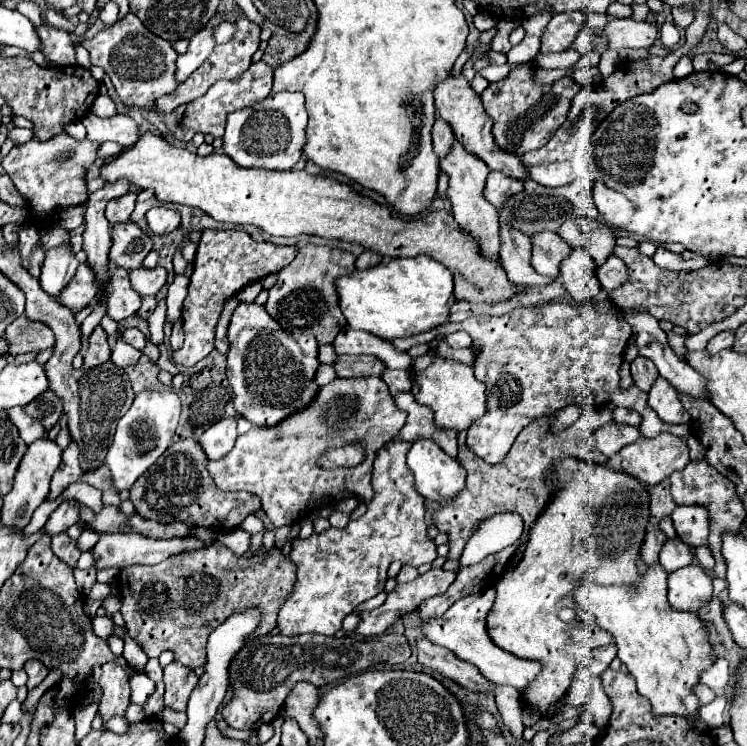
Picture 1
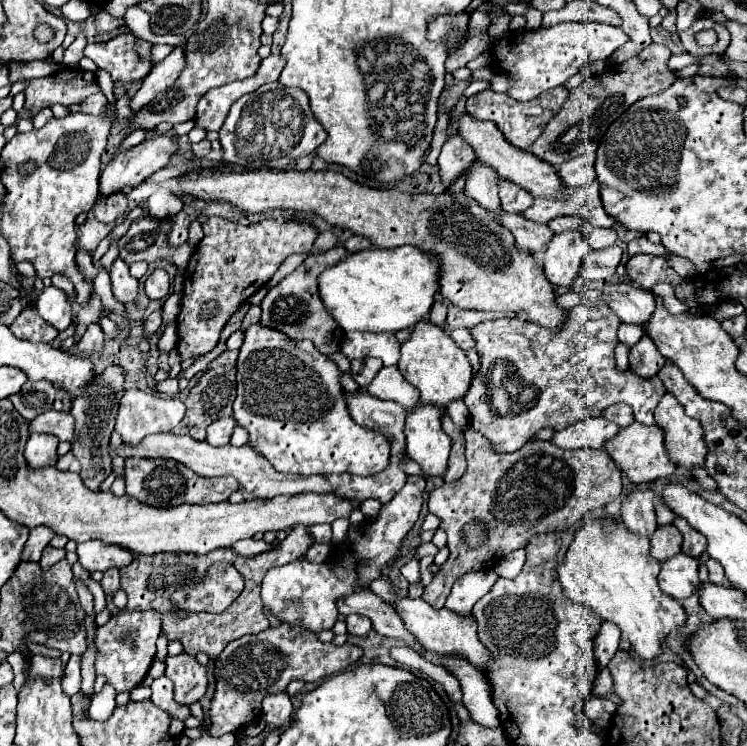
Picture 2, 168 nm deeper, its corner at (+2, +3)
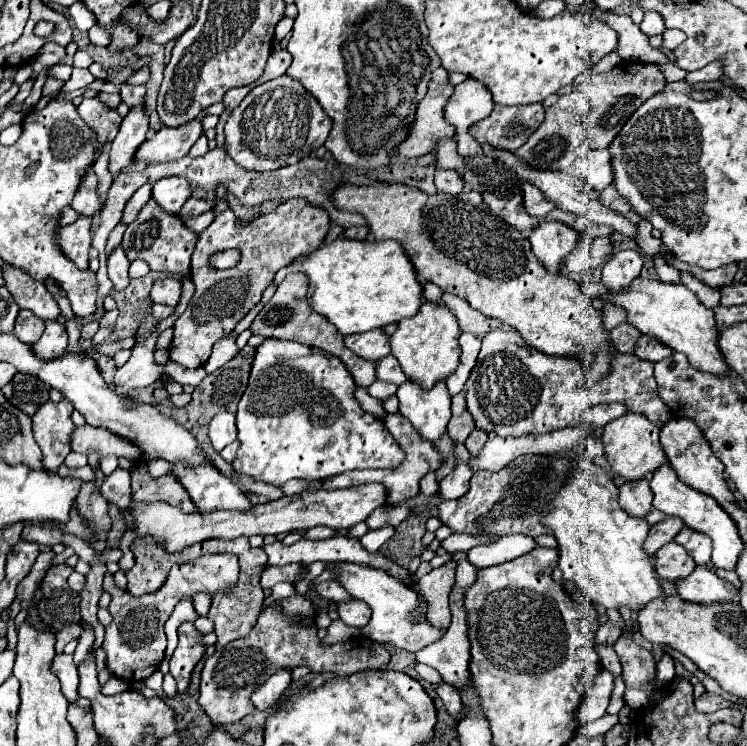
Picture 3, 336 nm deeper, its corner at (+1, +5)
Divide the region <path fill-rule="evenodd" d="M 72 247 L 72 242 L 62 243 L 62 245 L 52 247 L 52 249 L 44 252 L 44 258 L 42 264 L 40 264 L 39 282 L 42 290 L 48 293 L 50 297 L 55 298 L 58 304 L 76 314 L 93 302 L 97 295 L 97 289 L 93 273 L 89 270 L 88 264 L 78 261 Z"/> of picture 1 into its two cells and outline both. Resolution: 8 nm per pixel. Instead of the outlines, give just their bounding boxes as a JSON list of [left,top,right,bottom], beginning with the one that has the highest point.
[[39,242,80,298],[55,263,96,314]]

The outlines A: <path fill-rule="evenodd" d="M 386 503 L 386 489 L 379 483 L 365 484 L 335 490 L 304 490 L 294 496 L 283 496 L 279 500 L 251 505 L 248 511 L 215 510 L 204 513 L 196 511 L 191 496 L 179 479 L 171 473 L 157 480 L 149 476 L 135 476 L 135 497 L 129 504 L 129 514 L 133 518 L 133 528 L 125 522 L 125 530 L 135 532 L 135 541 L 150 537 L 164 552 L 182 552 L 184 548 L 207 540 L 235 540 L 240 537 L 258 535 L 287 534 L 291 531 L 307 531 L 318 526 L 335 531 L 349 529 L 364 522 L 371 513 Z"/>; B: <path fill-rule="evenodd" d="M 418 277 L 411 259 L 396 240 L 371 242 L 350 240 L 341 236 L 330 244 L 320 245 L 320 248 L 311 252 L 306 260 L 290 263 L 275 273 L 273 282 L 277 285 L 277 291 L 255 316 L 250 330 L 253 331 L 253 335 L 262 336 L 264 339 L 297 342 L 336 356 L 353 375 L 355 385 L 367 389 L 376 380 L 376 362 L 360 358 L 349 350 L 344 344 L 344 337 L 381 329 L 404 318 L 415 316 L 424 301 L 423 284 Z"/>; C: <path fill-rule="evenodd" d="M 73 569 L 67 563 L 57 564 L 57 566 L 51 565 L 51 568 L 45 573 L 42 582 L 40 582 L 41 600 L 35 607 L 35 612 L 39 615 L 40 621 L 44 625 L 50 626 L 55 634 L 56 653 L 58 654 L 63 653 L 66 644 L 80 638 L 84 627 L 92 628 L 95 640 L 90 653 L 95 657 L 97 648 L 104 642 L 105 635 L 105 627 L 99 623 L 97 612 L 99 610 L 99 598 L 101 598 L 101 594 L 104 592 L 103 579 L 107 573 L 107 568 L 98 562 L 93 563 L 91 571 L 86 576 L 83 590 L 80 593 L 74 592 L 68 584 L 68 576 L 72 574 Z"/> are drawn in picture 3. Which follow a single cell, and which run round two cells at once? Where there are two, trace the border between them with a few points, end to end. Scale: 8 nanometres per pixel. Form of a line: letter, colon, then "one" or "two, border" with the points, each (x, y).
A: two, border (133, 499), (144, 502), (163, 501), (179, 507), (184, 512), (196, 511)
B: two, border (278, 285), (291, 271), (302, 271), (307, 276), (307, 302), (344, 336)
C: two, border (80, 593), (79, 617), (83, 627)

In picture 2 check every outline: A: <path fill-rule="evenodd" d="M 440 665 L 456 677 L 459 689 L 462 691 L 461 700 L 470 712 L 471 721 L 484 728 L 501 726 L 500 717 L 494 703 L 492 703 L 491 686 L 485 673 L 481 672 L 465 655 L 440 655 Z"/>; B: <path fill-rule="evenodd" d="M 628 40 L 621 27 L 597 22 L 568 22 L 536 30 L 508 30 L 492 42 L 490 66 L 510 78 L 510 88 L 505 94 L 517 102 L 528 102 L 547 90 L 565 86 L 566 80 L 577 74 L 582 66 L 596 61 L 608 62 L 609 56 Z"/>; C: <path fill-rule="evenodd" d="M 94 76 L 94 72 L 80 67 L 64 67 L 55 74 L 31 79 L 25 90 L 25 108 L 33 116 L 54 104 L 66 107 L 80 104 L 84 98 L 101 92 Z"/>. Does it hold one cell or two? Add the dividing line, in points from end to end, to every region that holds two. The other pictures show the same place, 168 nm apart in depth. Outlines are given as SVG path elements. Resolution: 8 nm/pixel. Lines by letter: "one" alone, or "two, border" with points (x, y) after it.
A: one
B: one
C: one

